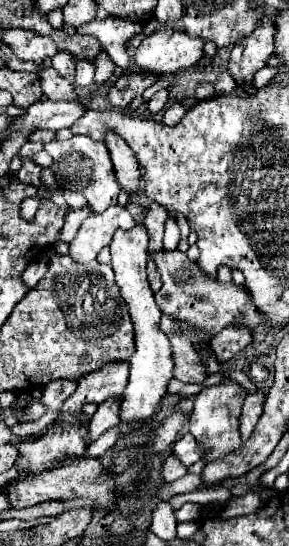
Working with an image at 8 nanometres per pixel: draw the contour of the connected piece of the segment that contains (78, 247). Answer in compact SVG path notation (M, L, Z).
M119 204L110 206L105 213L85 219L77 237L69 243L69 255L77 263L91 263L97 253L113 241L117 229L131 231L135 225L133 215Z

